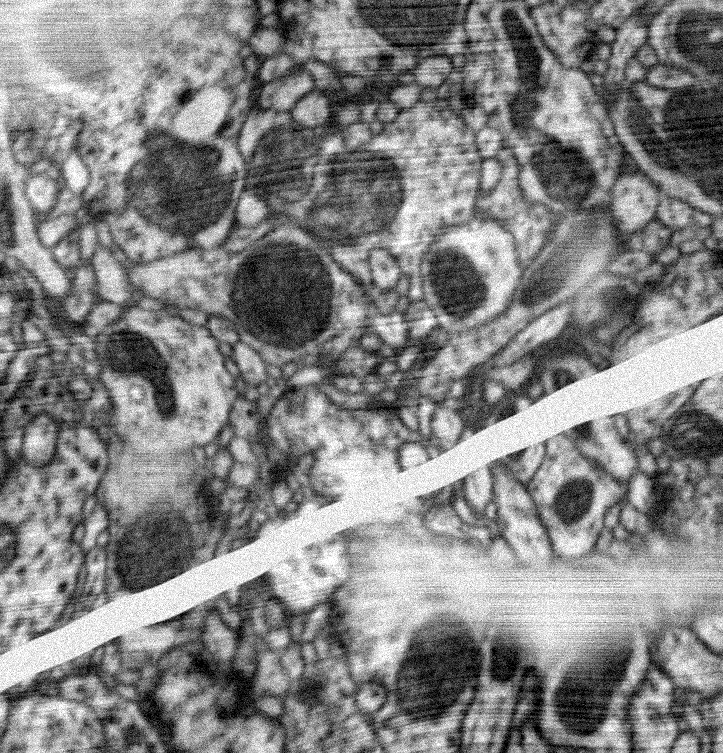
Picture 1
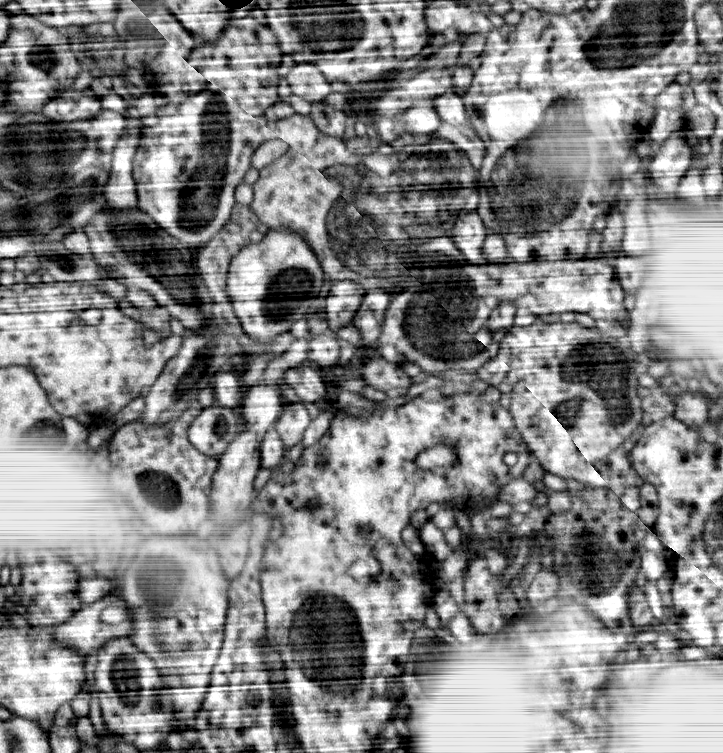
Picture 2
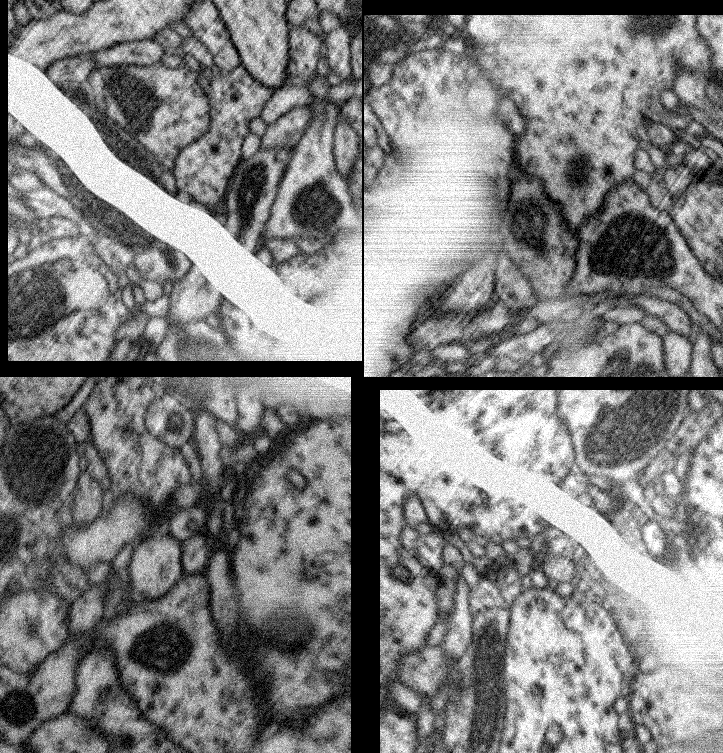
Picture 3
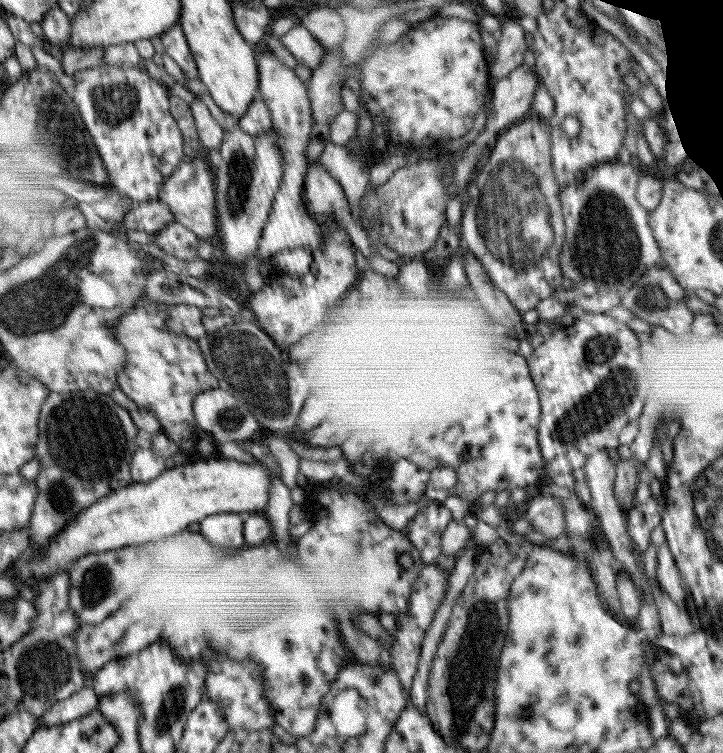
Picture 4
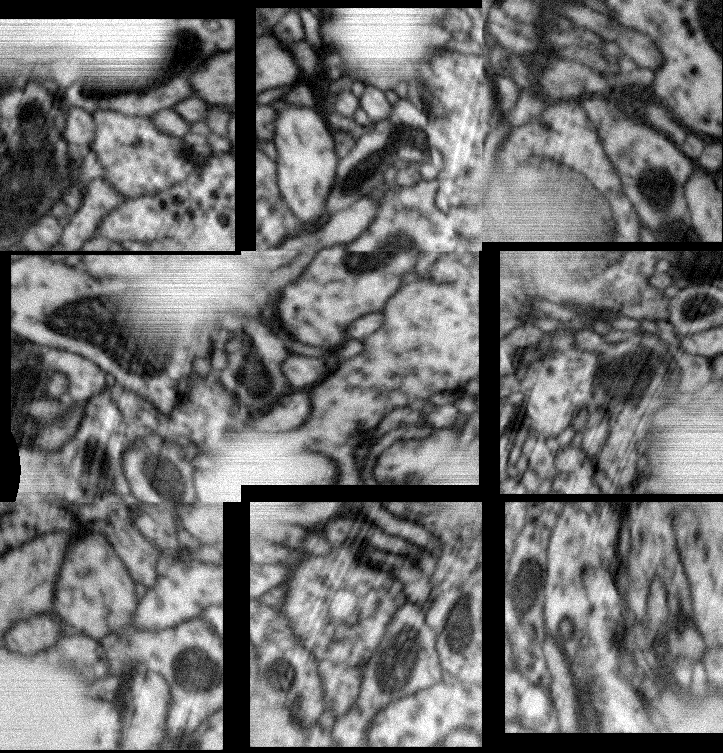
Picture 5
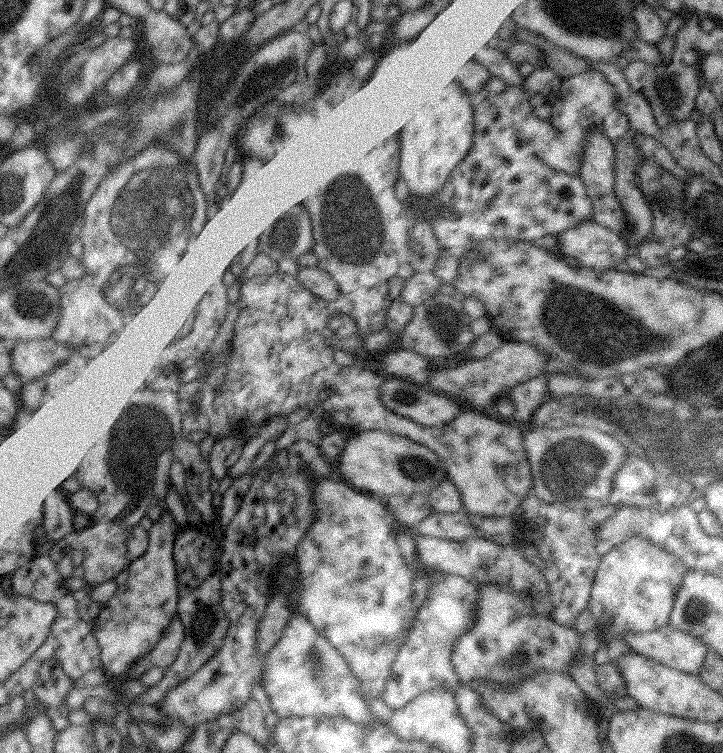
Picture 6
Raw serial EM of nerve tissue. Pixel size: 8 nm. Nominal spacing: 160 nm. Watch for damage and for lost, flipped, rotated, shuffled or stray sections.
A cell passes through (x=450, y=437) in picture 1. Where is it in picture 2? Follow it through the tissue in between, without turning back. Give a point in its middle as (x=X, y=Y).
(x=294, y=420)

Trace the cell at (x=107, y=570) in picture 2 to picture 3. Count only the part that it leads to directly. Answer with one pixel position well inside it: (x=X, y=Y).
(x=88, y=498)

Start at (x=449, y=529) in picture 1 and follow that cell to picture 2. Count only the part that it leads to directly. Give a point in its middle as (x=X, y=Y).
(x=234, y=725)

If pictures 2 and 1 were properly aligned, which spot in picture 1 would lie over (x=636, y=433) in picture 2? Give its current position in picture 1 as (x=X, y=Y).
(x=97, y=433)

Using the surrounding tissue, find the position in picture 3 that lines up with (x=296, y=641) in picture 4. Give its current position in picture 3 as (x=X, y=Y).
(x=243, y=664)

